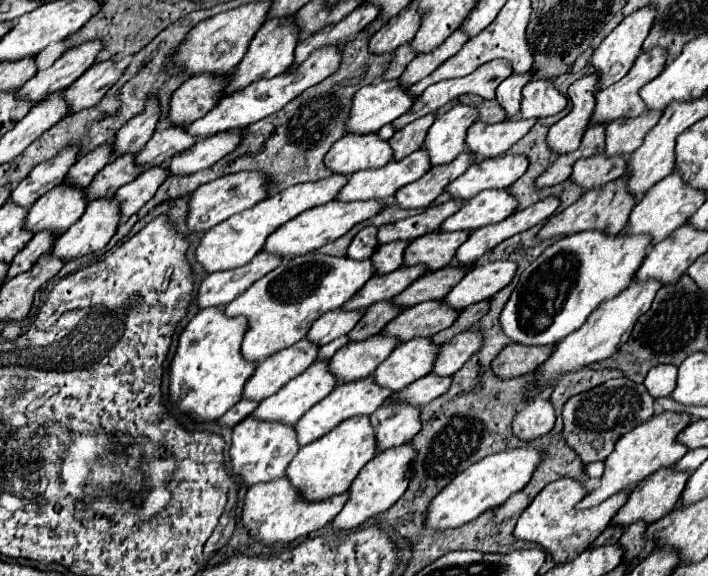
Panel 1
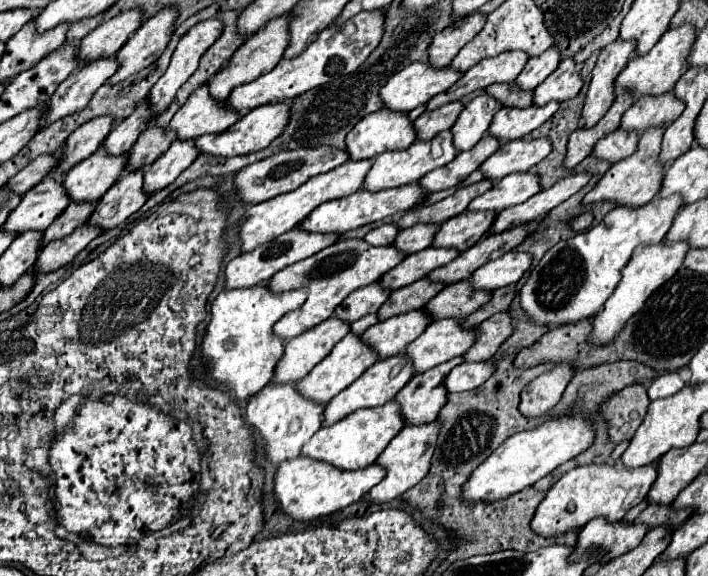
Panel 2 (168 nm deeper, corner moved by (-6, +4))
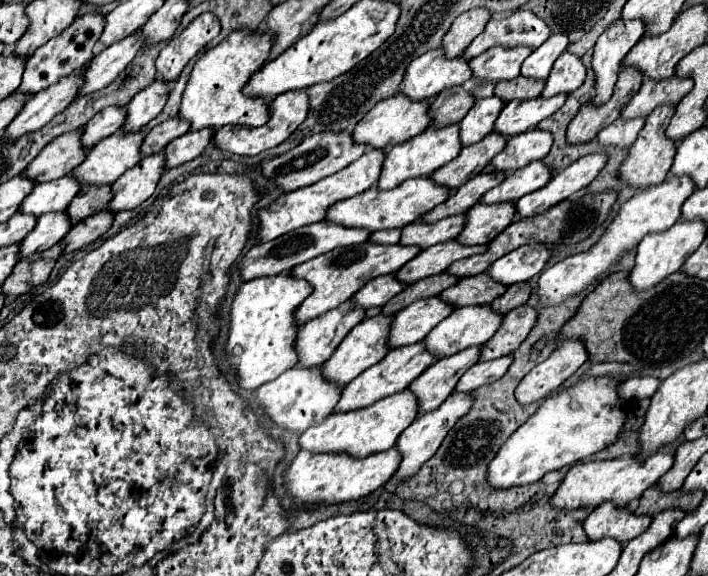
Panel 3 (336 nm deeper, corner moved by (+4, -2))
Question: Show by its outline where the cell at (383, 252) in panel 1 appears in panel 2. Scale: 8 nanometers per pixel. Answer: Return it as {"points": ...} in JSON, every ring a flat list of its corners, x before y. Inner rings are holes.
{"points":[[416,224,410,226,406,230,402,230,394,242,394,246,406,254,414,254,420,252,424,248,428,248,436,236,436,232,440,230,438,224]]}

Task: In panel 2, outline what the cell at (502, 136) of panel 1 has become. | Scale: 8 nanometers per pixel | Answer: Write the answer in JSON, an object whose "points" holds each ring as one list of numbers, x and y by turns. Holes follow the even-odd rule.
{"points":[[548,102,546,106,530,106,530,108,502,108,488,130,488,134,496,138,506,138,506,142,524,138,538,126,542,126,554,112,558,110,558,102]]}

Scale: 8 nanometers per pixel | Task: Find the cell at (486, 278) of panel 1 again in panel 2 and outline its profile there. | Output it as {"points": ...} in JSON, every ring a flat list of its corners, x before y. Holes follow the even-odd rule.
{"points":[[506,252,502,258,490,260,488,264,480,266,470,282,474,288,486,288,486,290,496,290,508,284,516,284,524,272,532,264,532,254,528,252]]}

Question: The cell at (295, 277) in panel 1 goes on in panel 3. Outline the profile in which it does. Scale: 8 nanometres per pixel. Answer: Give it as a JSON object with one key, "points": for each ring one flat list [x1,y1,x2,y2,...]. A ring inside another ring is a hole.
{"points":[[354,244,354,246,344,246,332,252,326,252,318,258,312,258,300,266,296,266,290,276,298,278,298,280,306,280,314,290,312,294,296,308,294,312,294,320,298,326,306,324,312,318,318,318,322,314,326,314,328,310,334,310,338,304,346,302,352,298,352,294,356,294,366,282,382,276,382,274,394,274,396,270,400,270,408,260,412,260,416,254,420,252,418,246,380,246,380,244]]}

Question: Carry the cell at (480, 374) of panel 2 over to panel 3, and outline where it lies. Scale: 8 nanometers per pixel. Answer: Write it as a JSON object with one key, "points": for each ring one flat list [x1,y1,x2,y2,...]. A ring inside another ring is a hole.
{"points":[[502,356,502,358,496,358,496,360,488,360,488,362,476,362,460,378,460,382,456,384,456,392,468,394,468,392,474,392,476,388,480,388,484,384,496,382,498,378,502,378,506,374,510,362,512,362,512,356]]}

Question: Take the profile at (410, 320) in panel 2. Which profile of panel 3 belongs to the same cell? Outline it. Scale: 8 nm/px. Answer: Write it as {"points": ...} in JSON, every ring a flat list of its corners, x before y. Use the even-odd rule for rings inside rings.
{"points":[[426,298,410,304,392,318,388,332,388,348,420,342,450,312,452,306,442,302,440,298]]}

